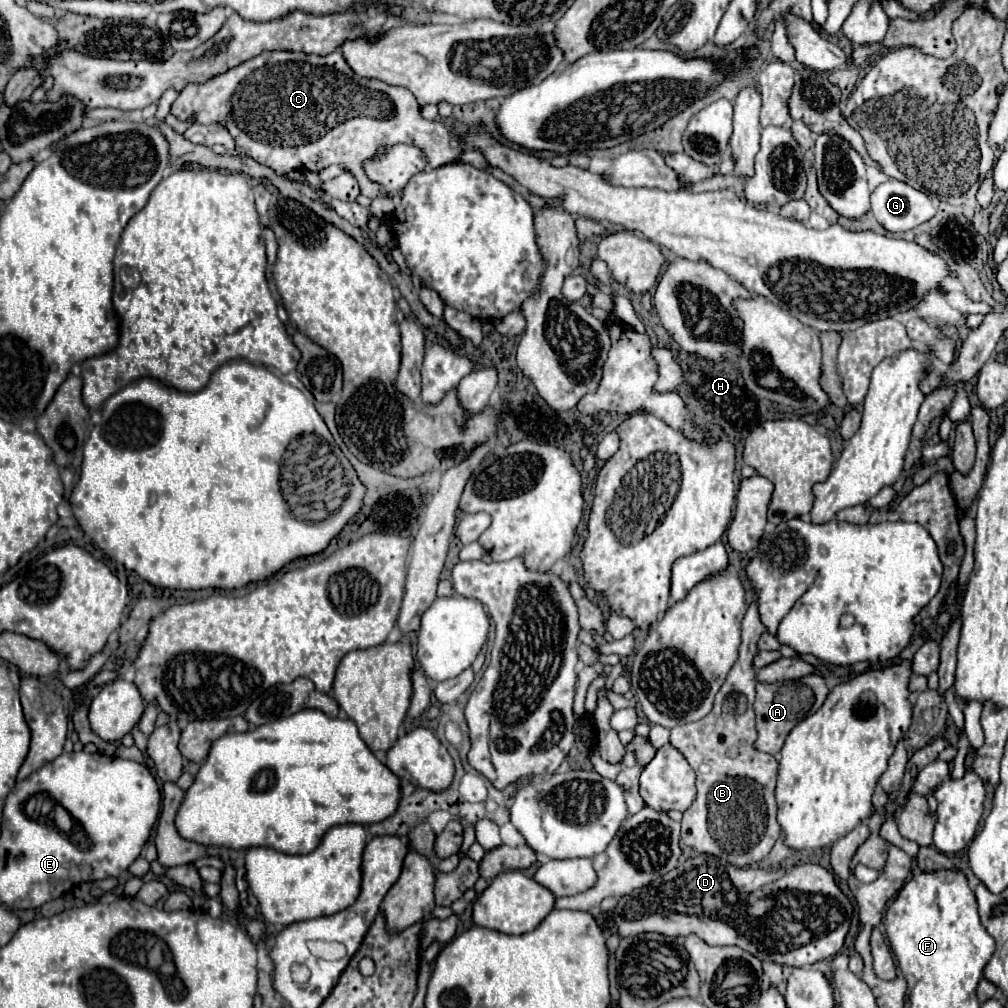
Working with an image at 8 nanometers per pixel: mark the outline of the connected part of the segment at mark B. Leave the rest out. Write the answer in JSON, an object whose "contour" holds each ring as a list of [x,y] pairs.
{"contour":[[[752,602],[748,606],[744,620],[742,620],[740,656],[738,656],[736,664],[732,666],[726,682],[718,690],[712,712],[706,714],[698,722],[690,722],[690,724],[672,728],[672,736],[670,736],[670,744],[686,758],[690,768],[696,772],[696,790],[698,790],[696,800],[682,814],[680,840],[700,854],[712,854],[712,856],[728,860],[730,864],[736,864],[740,868],[756,866],[762,858],[768,856],[774,842],[780,838],[780,826],[776,822],[776,800],[774,800],[778,762],[774,756],[756,752],[752,748],[752,744],[756,740],[756,728],[754,728],[754,724],[756,724],[756,720],[754,720],[756,670],[752,666],[752,658],[758,652],[756,642],[764,630],[766,630],[766,626],[760,620],[758,604]]]}

